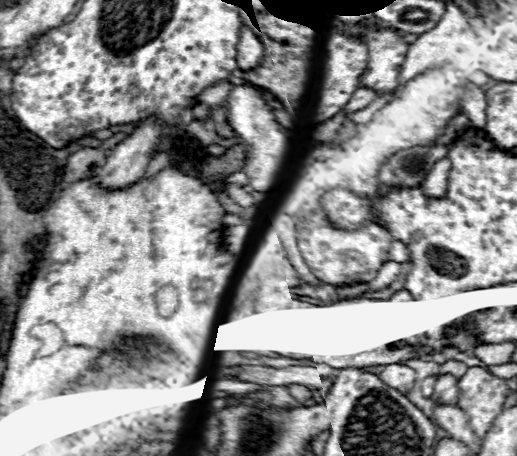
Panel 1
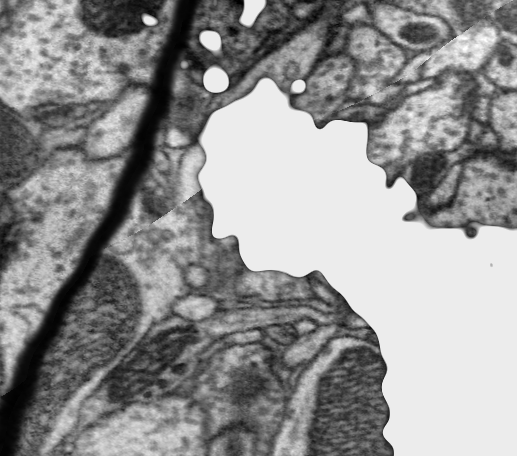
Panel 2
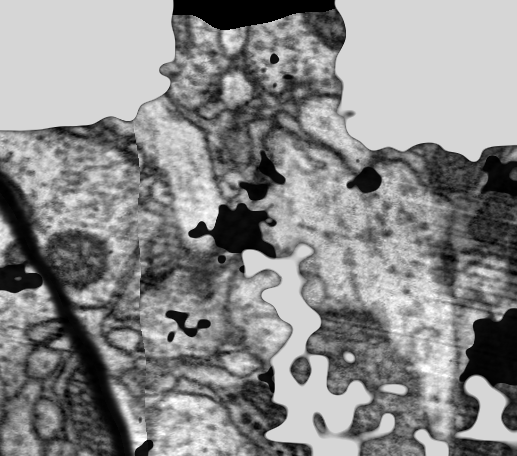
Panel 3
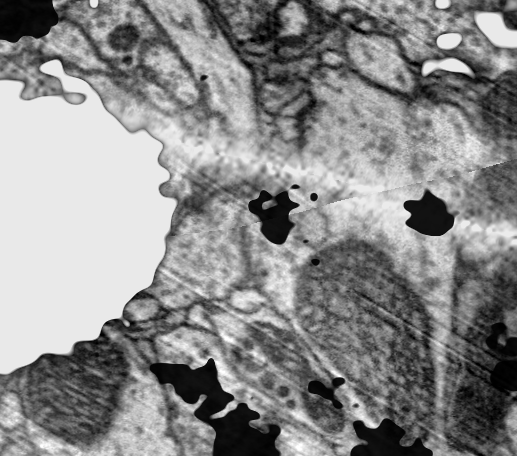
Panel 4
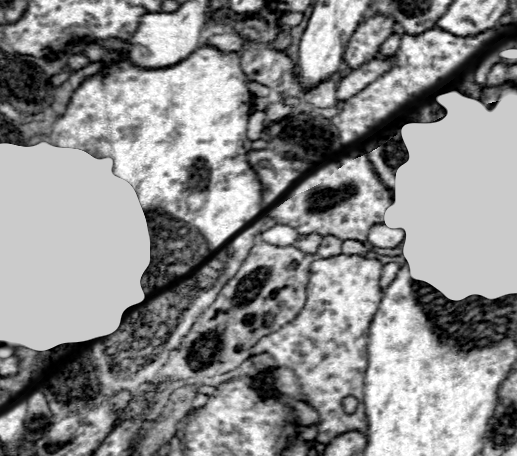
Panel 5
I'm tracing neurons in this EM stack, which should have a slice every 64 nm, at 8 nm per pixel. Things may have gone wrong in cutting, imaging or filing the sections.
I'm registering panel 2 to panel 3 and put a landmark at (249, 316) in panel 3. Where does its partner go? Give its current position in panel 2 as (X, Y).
(182, 255)

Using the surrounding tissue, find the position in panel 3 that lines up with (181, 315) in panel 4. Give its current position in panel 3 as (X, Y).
(171, 379)

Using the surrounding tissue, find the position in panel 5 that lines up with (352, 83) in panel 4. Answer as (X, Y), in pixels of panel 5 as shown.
(194, 68)

